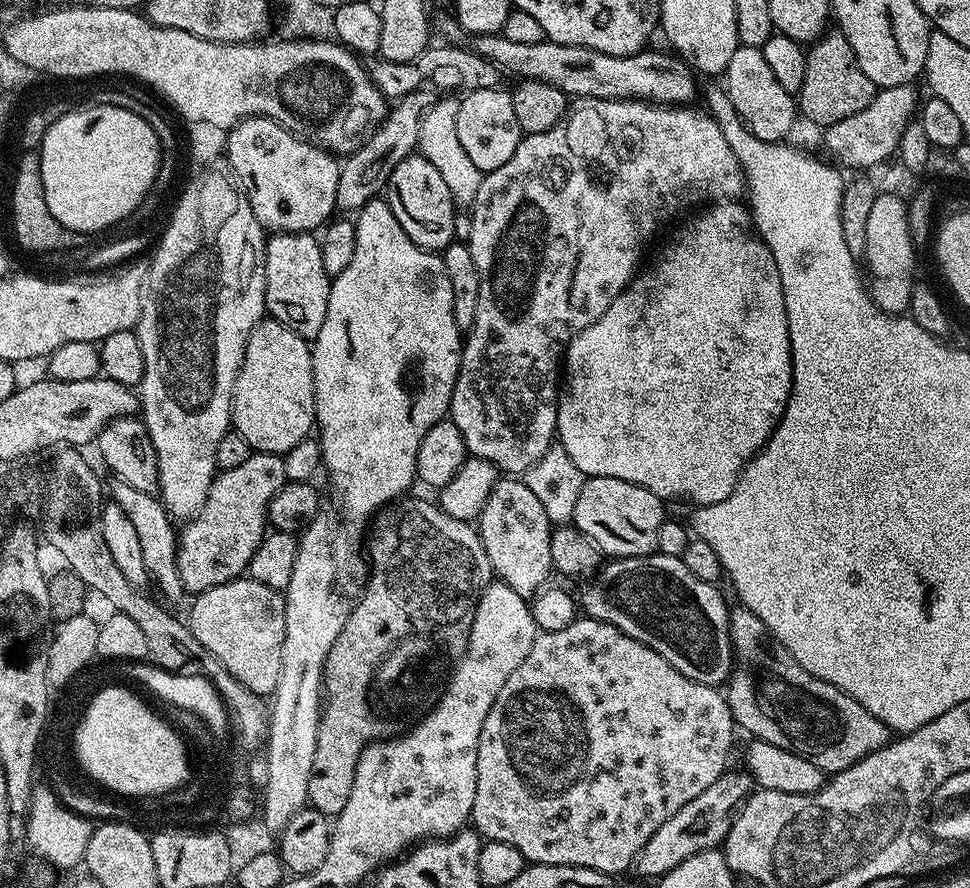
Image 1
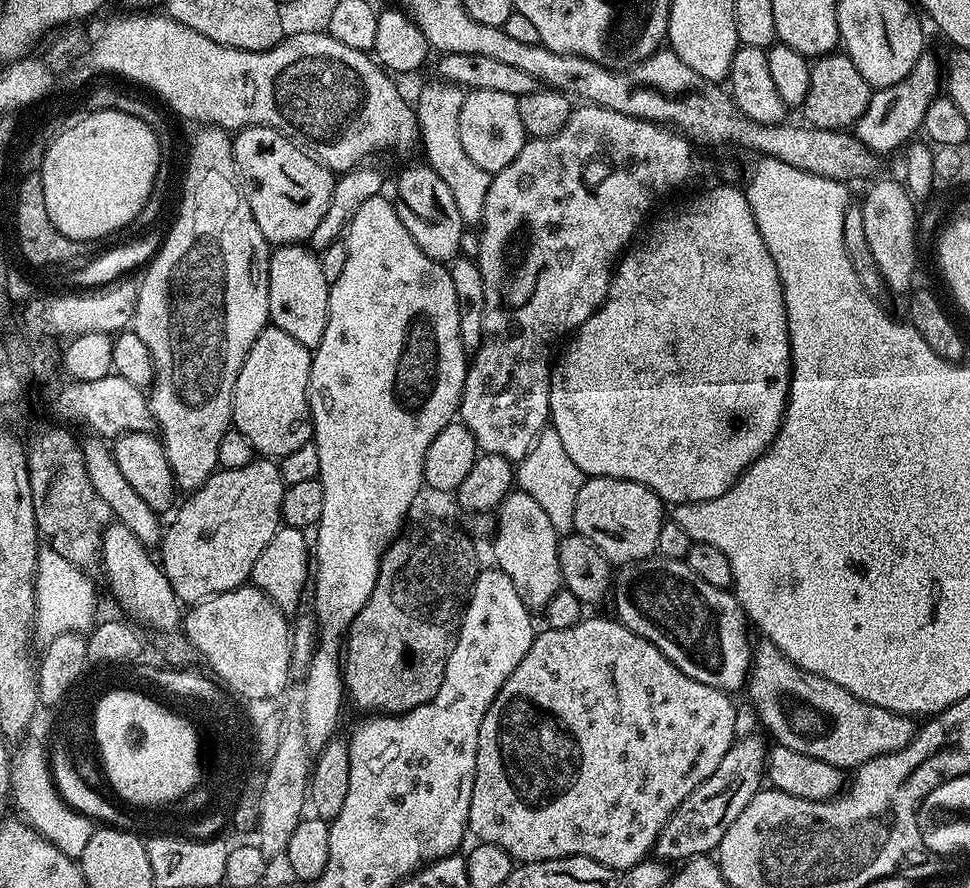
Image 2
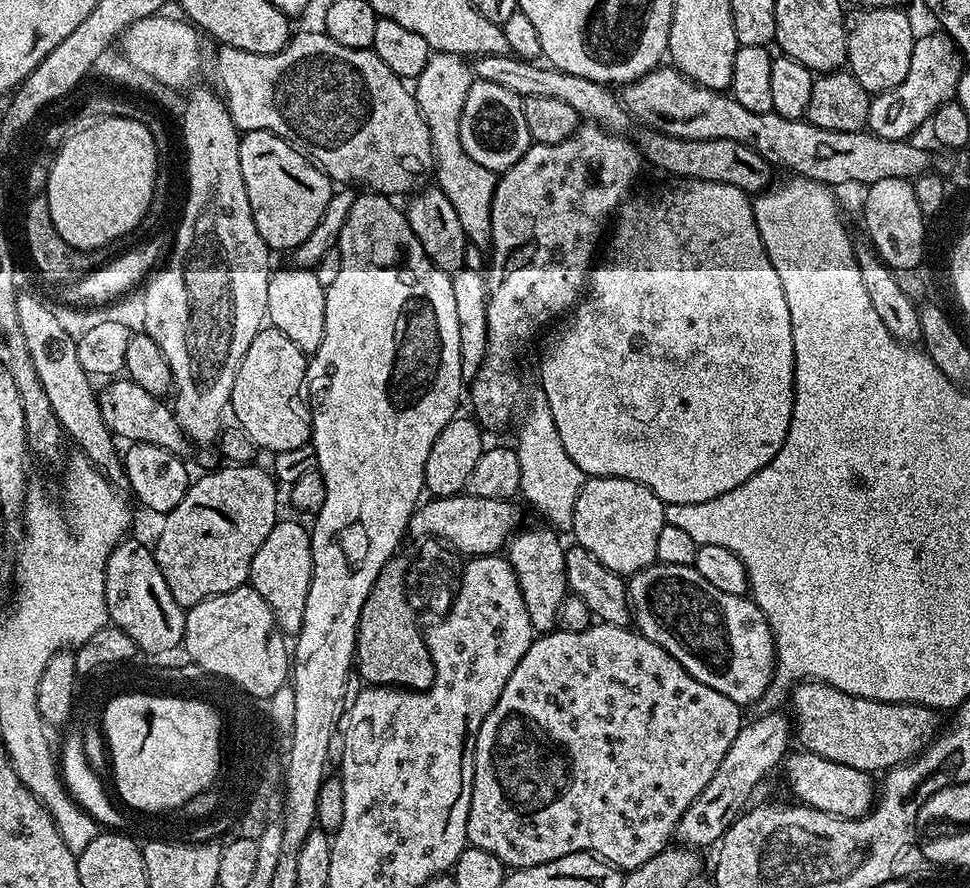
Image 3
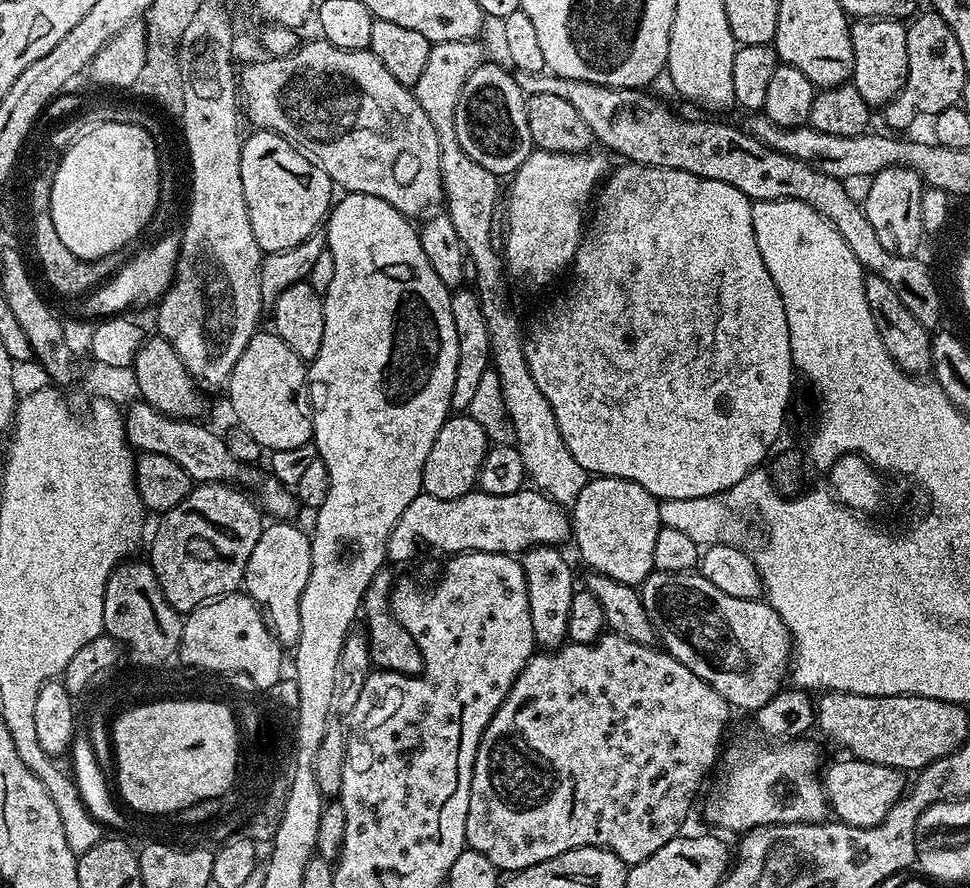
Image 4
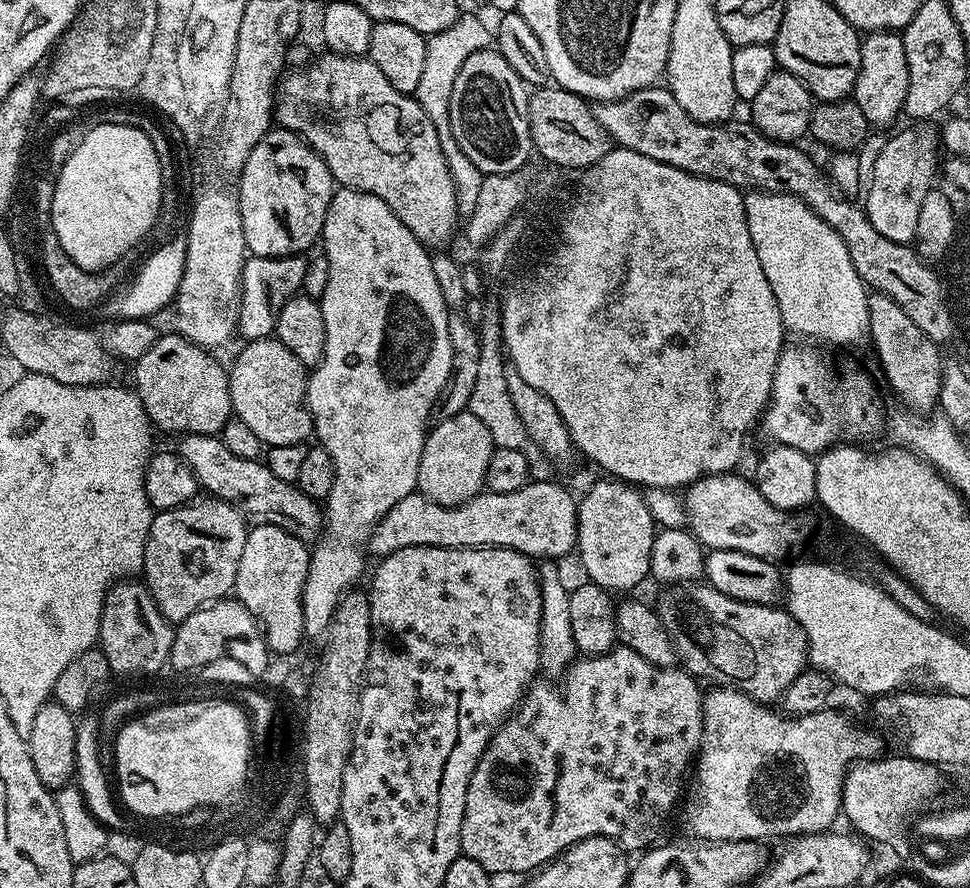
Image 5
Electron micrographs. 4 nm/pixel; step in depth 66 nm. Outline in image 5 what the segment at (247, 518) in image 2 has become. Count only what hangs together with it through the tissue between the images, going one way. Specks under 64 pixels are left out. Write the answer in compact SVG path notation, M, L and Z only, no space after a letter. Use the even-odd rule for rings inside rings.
M215 498L200 499L180 508L157 511L146 538L142 580L160 613L173 626L205 604L225 599L235 589L238 562L248 537L249 521L233 504Z

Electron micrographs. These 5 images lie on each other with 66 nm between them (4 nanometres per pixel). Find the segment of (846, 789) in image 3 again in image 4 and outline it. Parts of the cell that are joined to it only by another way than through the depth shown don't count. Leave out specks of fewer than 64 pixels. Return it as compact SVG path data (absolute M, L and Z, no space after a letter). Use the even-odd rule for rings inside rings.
M843 758L825 767L822 772L824 797L828 800L831 815L841 824L855 828L878 826L888 811L899 802L906 791L905 773L898 768L882 766L874 762ZM836 815L836 816L835 816Z

